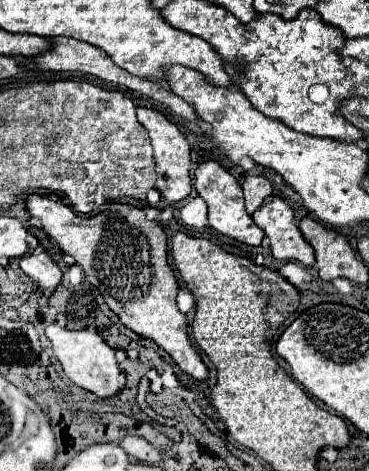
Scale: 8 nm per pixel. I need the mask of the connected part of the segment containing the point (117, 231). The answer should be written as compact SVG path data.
M29 195L27 197L27 211L43 221L43 227L47 235L59 245L59 249L75 259L75 263L85 271L85 277L91 285L95 285L109 309L119 317L119 321L137 333L139 337L153 339L155 345L159 345L177 365L181 371L189 373L197 381L207 381L209 371L207 365L201 361L199 353L189 341L189 323L187 315L177 309L175 297L179 291L177 277L173 269L169 267L167 261L167 233L157 221L147 221L145 211L131 207L131 205L121 205L121 203L109 203L107 211L99 215L79 215L71 207L67 207L63 201L51 201L41 195Z

